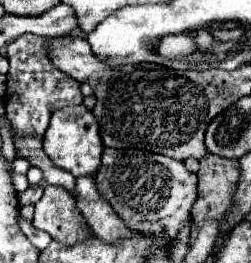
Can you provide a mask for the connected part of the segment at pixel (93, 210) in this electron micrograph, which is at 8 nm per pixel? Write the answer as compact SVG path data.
M80 176L76 178L76 206L82 210L82 216L86 218L92 232L102 238L104 242L114 242L122 236L130 236L128 228L120 218L116 218L116 212L108 202L102 198L102 194L96 192L92 176Z

